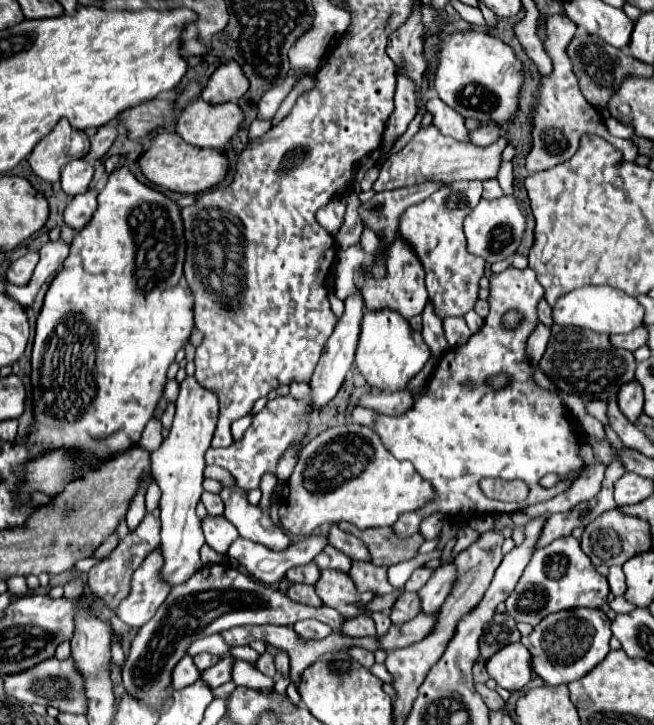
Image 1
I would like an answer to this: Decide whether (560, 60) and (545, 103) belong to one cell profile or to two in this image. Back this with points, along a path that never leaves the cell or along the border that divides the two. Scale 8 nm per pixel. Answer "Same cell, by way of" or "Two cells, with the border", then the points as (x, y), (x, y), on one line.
Same cell, by way of (554, 78)

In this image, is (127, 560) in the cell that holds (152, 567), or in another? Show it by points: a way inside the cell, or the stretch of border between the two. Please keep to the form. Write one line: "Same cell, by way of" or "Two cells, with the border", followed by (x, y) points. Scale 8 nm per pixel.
Two cells, with the border (115, 611), (121, 605), (121, 602), (126, 600), (126, 597), (129, 597), (131, 580), (136, 569), (144, 562), (147, 554), (150, 554), (160, 545)

